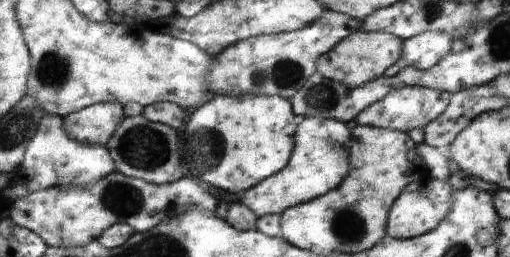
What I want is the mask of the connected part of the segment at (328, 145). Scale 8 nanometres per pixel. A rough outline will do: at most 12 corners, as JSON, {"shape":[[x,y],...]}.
{"shape":[[305,117],[292,158],[244,192],[258,217],[314,201],[348,176],[352,134]]}

